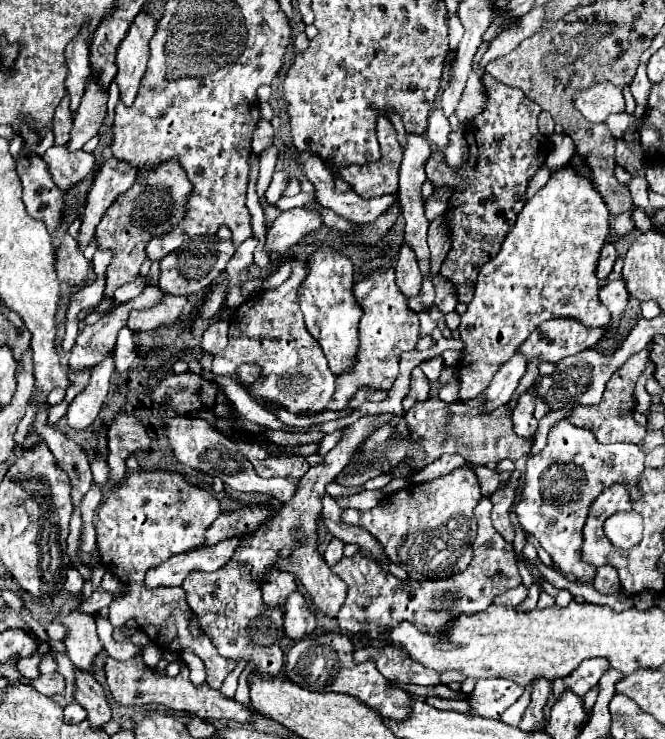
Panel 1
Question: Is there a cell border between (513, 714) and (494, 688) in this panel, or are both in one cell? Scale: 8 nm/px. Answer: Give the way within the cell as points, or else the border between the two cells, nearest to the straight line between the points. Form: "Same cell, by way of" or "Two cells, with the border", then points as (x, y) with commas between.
Two cells, with the border (500, 720), (502, 713), (504, 713), (504, 711), (508, 709), (510, 705), (513, 705), (522, 696), (523, 688)

